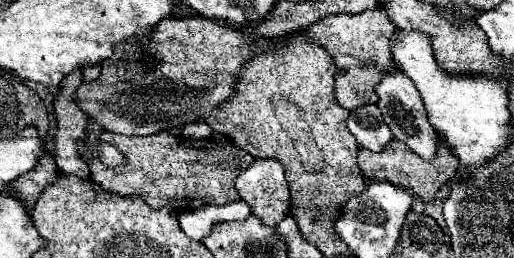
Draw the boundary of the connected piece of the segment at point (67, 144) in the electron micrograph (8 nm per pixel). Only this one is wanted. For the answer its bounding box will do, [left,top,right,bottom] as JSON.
[54,70,90,180]

